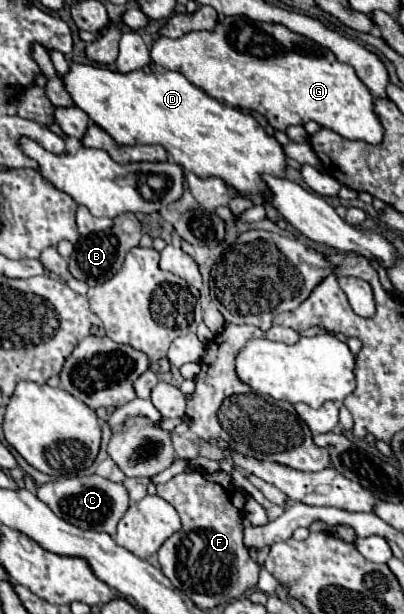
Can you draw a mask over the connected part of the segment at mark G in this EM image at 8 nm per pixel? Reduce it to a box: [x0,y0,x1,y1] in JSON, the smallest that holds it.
[150,16,384,144]

